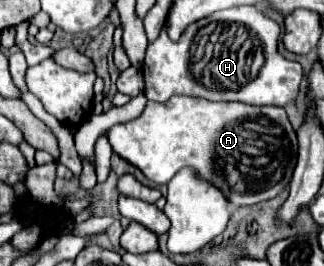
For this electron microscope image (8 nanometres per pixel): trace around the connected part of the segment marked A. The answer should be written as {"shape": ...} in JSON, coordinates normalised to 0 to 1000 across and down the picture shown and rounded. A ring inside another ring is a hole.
{"shape":[[[534,361],[509,391],[454,383],[441,429],[404,459],[361,466],[330,489],[349,571],[417,617],[478,692],[515,692],[559,632],[602,632],[633,677],[682,707],[707,759],[731,774],[781,774],[849,744],[880,699],[910,617],[910,489],[886,429],[861,398],[769,398],[744,383],[651,383],[633,368]]]}

